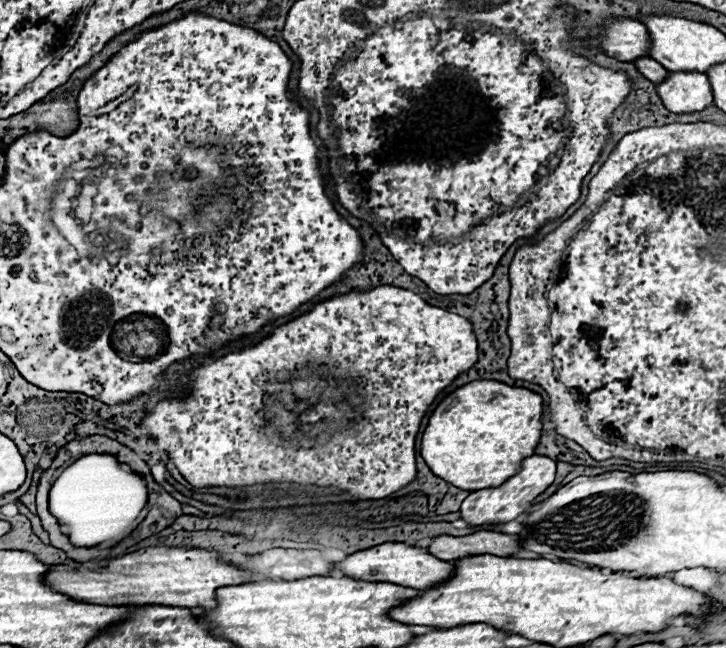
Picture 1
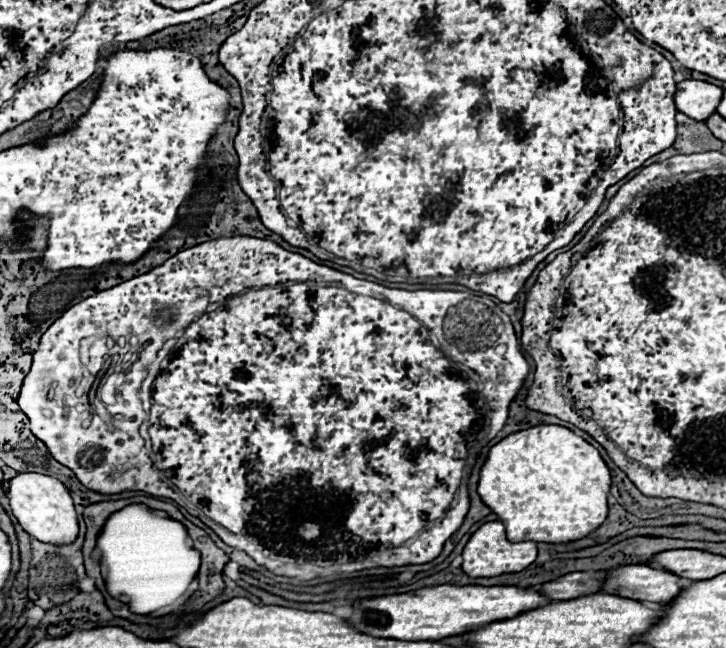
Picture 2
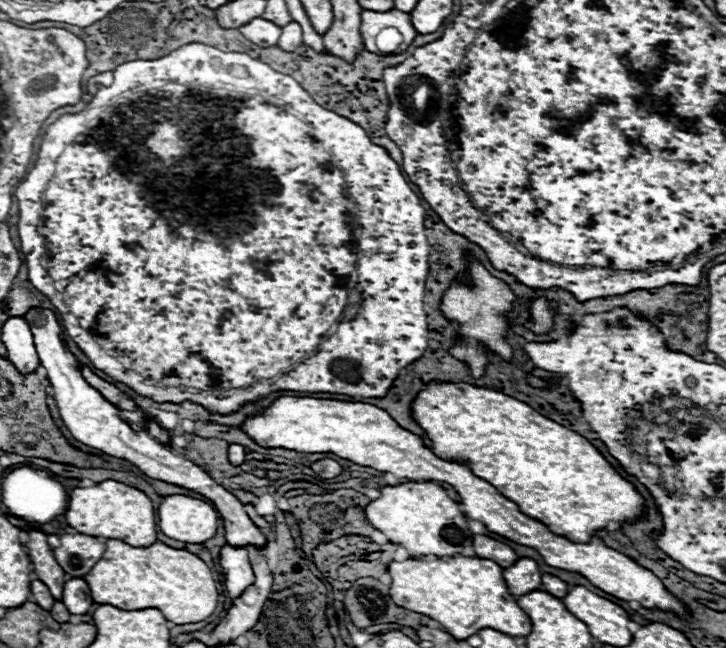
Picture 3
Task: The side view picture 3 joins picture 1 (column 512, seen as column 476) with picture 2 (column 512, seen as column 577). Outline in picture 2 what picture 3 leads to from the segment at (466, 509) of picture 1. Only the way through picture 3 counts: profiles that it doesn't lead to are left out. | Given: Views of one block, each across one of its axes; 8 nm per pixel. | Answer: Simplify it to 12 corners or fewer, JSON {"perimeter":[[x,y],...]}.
{"perimeter":[[500,520],[462,550],[462,570],[492,578],[528,568],[536,542],[508,542]]}

